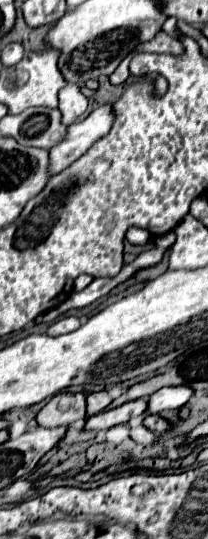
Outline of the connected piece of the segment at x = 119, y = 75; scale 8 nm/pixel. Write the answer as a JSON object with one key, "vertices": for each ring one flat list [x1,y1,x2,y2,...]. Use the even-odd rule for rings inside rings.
{"vertices":[[126,56,126,58,120,62,120,66,110,74,110,84,118,86,118,84,122,84,122,82,130,76,130,72,128,72,128,62,130,62,130,56]]}

